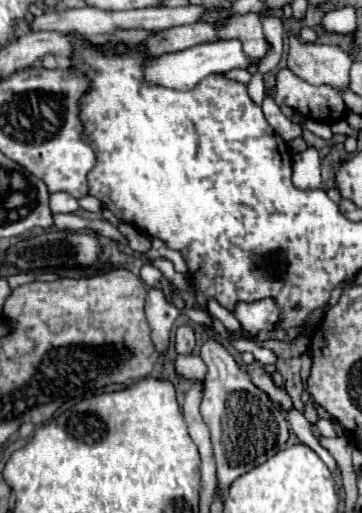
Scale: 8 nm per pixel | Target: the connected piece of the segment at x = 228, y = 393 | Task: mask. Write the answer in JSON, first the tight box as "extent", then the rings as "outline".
{"extent":[200,341,290,497],"outline":[[[204,341],[200,357],[208,367],[208,373],[204,377],[204,397],[200,413],[210,429],[218,489],[222,497],[232,485],[232,481],[258,467],[284,447],[284,443],[288,441],[290,427],[284,413],[268,399],[264,391],[260,391],[250,381],[248,373],[238,367],[236,359],[226,351],[220,341]]]}

